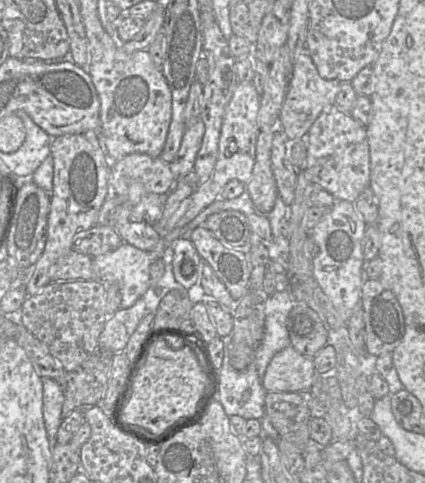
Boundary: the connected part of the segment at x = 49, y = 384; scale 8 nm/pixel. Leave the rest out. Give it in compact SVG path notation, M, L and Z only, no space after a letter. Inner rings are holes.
M43 380L43 418L50 447L56 443L56 435L63 420L62 407L65 400L63 387L55 380Z

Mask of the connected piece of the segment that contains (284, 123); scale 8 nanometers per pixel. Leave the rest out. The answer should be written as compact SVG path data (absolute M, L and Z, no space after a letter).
M303 48L298 55L295 55L292 63L287 94L279 115L278 131L281 131L288 141L300 140L323 110L334 105L339 87L339 81L327 80L320 76L309 52Z

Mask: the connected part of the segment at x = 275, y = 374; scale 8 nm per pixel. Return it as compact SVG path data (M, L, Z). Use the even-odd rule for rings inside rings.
M289 346L272 357L265 370L262 385L267 392L309 391L316 374L312 358Z

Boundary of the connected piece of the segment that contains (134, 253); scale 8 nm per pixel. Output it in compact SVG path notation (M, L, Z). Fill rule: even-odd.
M160 237L160 246L151 251L140 250L130 244L122 243L118 248L109 253L92 257L94 277L103 283L116 283L122 294L121 308L130 308L150 288L150 266L156 260L170 254L172 242L163 241Z

